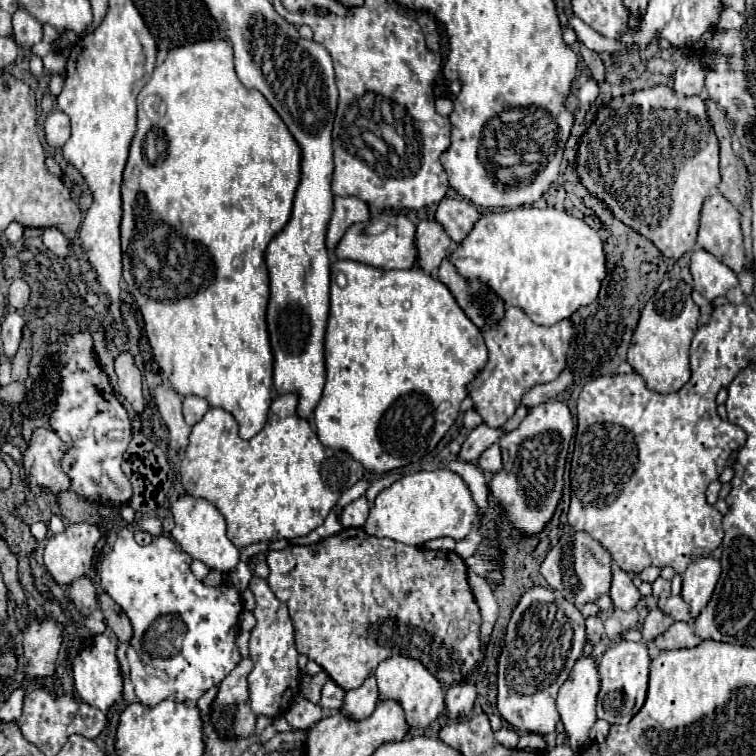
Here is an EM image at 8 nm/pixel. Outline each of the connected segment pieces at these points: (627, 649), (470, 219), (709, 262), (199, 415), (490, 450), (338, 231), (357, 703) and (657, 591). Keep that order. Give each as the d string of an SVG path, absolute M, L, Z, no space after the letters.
M619 641L617 645L609 647L601 661L599 661L599 675L601 675L601 691L597 701L597 717L605 719L609 725L627 725L633 715L643 707L647 697L647 681L649 681L649 665L651 655L643 643Z
M445 197L439 203L435 217L445 227L445 231L449 233L449 237L455 243L463 243L467 239L467 235L471 233L471 229L475 227L475 223L479 221L481 213L463 199L447 199Z
M697 247L691 253L689 271L693 275L693 287L707 301L713 301L715 297L723 297L729 289L737 285L737 275L715 255L711 255L701 247Z
M189 395L183 399L183 415L185 415L187 425L195 425L197 421L201 421L207 409L209 409L209 403L203 397Z
M493 443L491 447L487 447L477 463L483 471L495 473L503 468L501 447L499 443Z
M335 197L335 207L333 207L333 217L327 227L327 251L333 253L343 239L345 231L353 223L363 223L369 221L369 207L361 199L353 197Z
M375 675L367 677L365 683L359 689L345 693L345 707L343 711L351 715L353 719L365 719L369 717L379 703L379 689Z
M659 577L659 579L653 583L653 595L655 595L659 601L669 599L669 597L671 597L671 581Z

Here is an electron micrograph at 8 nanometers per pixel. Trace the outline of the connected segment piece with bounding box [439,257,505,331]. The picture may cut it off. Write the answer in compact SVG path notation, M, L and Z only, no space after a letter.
M445 257L439 265L439 281L443 281L453 293L463 313L473 321L479 331L497 327L505 317L503 299L479 279L465 279L455 269L451 257Z

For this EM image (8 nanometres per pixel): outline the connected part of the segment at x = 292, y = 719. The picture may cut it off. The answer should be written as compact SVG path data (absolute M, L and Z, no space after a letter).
M299 693L291 707L285 711L285 719L293 729L309 729L323 717L323 709L313 705L303 693Z

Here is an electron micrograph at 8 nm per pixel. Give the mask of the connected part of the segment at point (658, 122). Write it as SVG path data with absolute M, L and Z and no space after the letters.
M667 85L613 97L597 109L591 125L579 137L575 169L581 185L635 233L649 239L665 257L679 259L697 245L699 211L711 189L719 185L719 145L707 123L701 97L677 95Z

